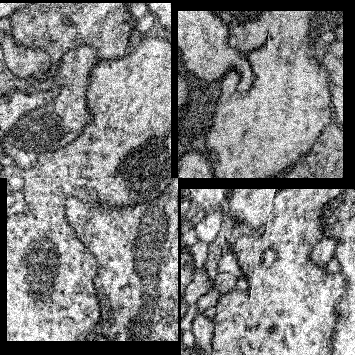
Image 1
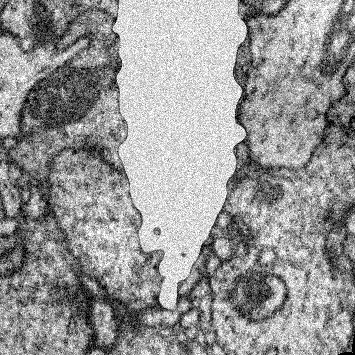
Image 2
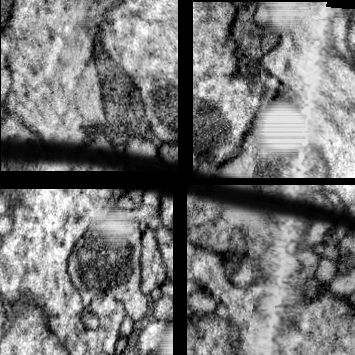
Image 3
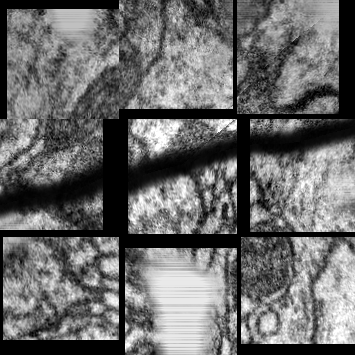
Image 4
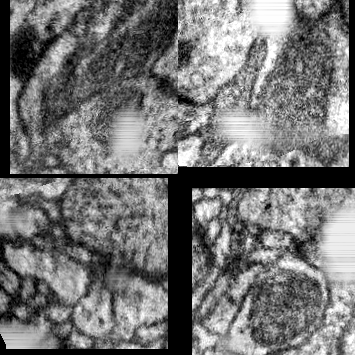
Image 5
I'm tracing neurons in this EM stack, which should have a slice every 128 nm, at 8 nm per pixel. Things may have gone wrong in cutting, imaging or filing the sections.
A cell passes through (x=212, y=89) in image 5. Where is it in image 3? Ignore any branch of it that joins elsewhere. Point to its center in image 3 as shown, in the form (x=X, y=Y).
(x=166, y=40)

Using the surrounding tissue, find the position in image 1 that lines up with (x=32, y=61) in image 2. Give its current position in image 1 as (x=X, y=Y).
(x=25, y=90)

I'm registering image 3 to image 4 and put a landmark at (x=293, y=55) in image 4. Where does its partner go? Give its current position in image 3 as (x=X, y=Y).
(x=68, y=42)

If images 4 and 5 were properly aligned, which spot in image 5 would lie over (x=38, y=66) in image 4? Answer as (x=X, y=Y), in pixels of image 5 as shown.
(x=28, y=33)

